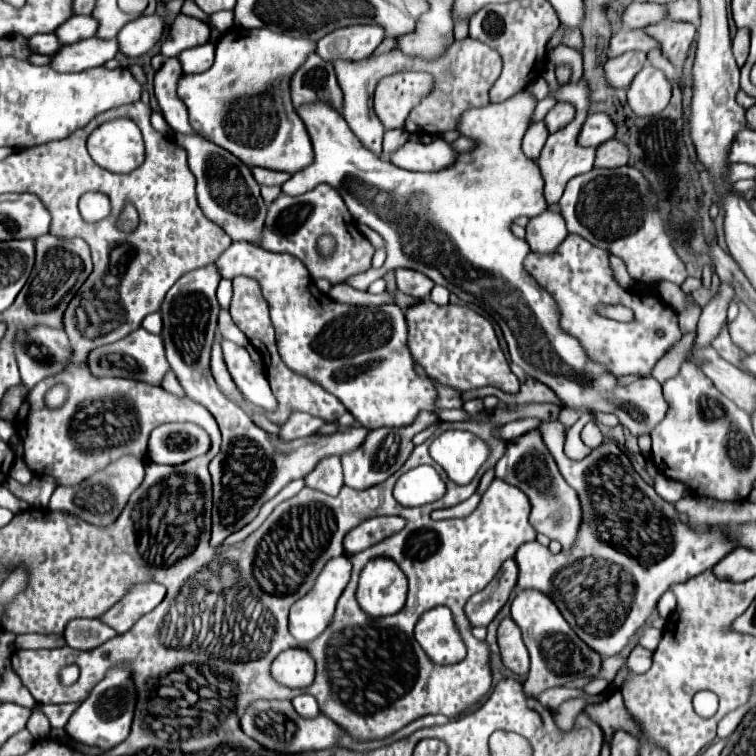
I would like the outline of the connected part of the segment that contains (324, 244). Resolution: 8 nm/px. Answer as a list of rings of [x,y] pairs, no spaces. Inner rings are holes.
[[[321,235],[317,241],[317,247],[319,247],[321,257],[329,257],[335,251],[335,239],[331,235]]]

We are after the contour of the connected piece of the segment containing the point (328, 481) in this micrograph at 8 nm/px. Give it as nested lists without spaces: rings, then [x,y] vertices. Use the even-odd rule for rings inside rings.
[[[325,457],[317,463],[317,467],[305,477],[305,485],[327,495],[337,495],[343,483],[343,469],[339,457]]]

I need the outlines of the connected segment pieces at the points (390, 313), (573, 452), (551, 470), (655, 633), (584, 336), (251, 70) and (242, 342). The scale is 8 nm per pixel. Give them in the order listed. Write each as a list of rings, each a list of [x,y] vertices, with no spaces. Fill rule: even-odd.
[[[231,243],[231,247],[217,259],[217,267],[225,279],[233,279],[235,275],[251,277],[259,283],[265,301],[269,303],[269,315],[277,333],[277,349],[283,363],[321,385],[331,395],[339,397],[345,409],[367,429],[379,427],[405,427],[415,421],[421,411],[433,411],[437,401],[435,381],[431,377],[421,377],[415,371],[411,361],[411,353],[407,349],[407,325],[403,311],[393,303],[383,305],[345,305],[329,299],[321,293],[309,271],[297,257],[271,253],[261,247],[249,243]]]
[[[583,415],[573,427],[567,429],[567,439],[565,439],[565,455],[569,459],[581,459],[585,457],[585,453],[589,453],[589,447],[579,439],[579,431],[583,429],[583,425],[589,421],[589,415]]]
[[[537,429],[525,433],[523,437],[517,437],[507,447],[501,461],[495,465],[495,477],[507,481],[509,485],[519,487],[531,501],[531,525],[537,533],[547,535],[549,539],[555,539],[561,543],[563,551],[569,551],[577,541],[577,531],[581,525],[581,501],[573,487],[563,481],[553,457],[547,453],[545,443],[541,441],[541,435]]]
[[[647,627],[640,636],[638,644],[653,652],[657,648],[662,635],[662,630],[658,630],[653,627]]]
[[[569,233],[555,253],[543,255],[529,251],[523,267],[527,273],[533,273],[533,279],[557,301],[561,331],[575,337],[593,361],[607,367],[615,377],[649,377],[655,363],[681,339],[677,313],[657,293],[635,295],[621,287],[613,275],[609,257],[609,251],[591,245],[581,235]],[[597,305],[625,305],[635,313],[635,321],[619,323],[603,317]],[[657,331],[663,331],[663,337],[659,337]]]
[[[231,27],[217,43],[211,69],[179,79],[177,93],[187,105],[193,131],[233,153],[249,169],[265,167],[293,175],[309,167],[313,163],[311,139],[291,105],[289,77],[313,51],[315,43],[303,37]]]
[[[221,309],[221,313],[219,313],[218,330],[224,339],[233,341],[242,347],[246,347],[249,344],[249,340],[235,325],[230,313],[227,313],[227,309]]]

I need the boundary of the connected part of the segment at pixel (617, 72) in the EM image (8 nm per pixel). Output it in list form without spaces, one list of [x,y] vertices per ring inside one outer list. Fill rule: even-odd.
[[[629,51],[615,59],[607,59],[603,65],[607,85],[613,89],[629,87],[633,77],[643,69],[645,61],[647,61],[647,57],[641,51]]]

